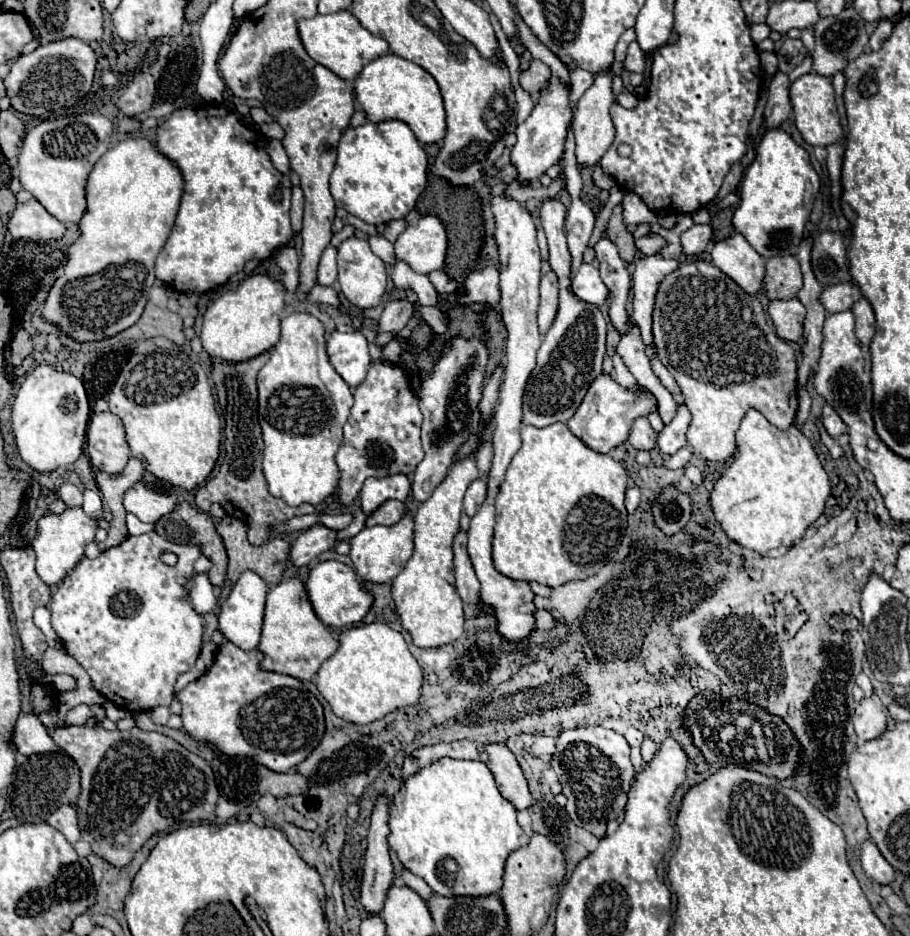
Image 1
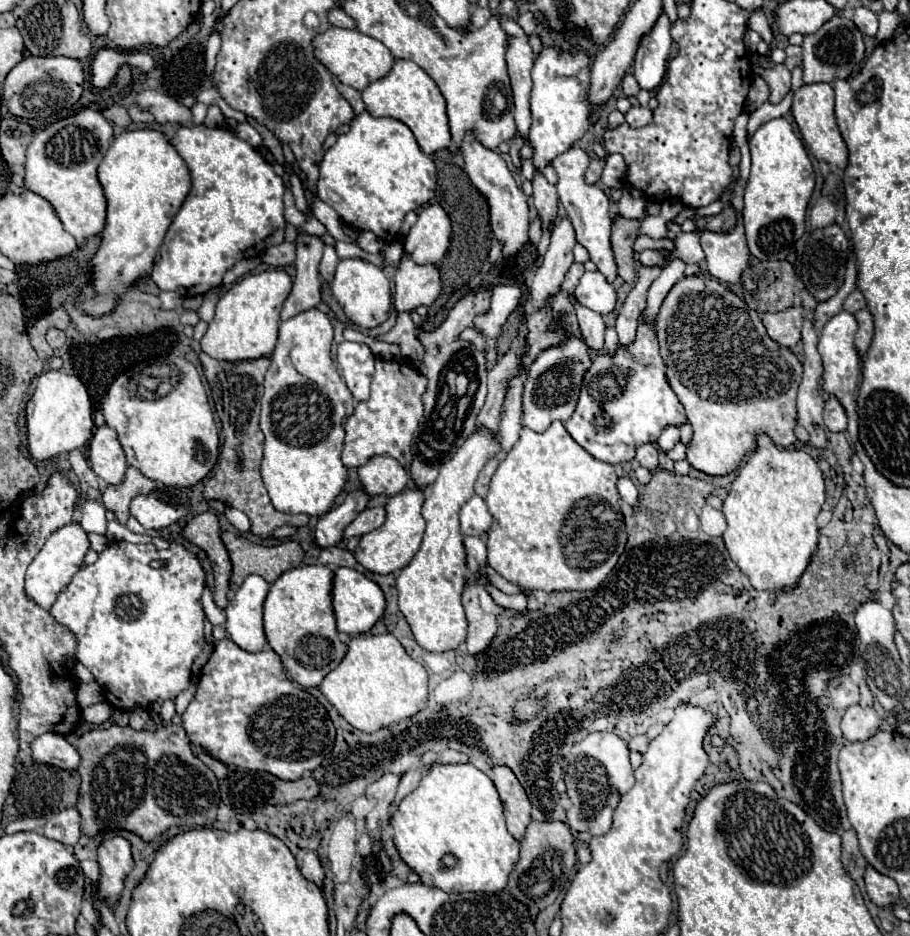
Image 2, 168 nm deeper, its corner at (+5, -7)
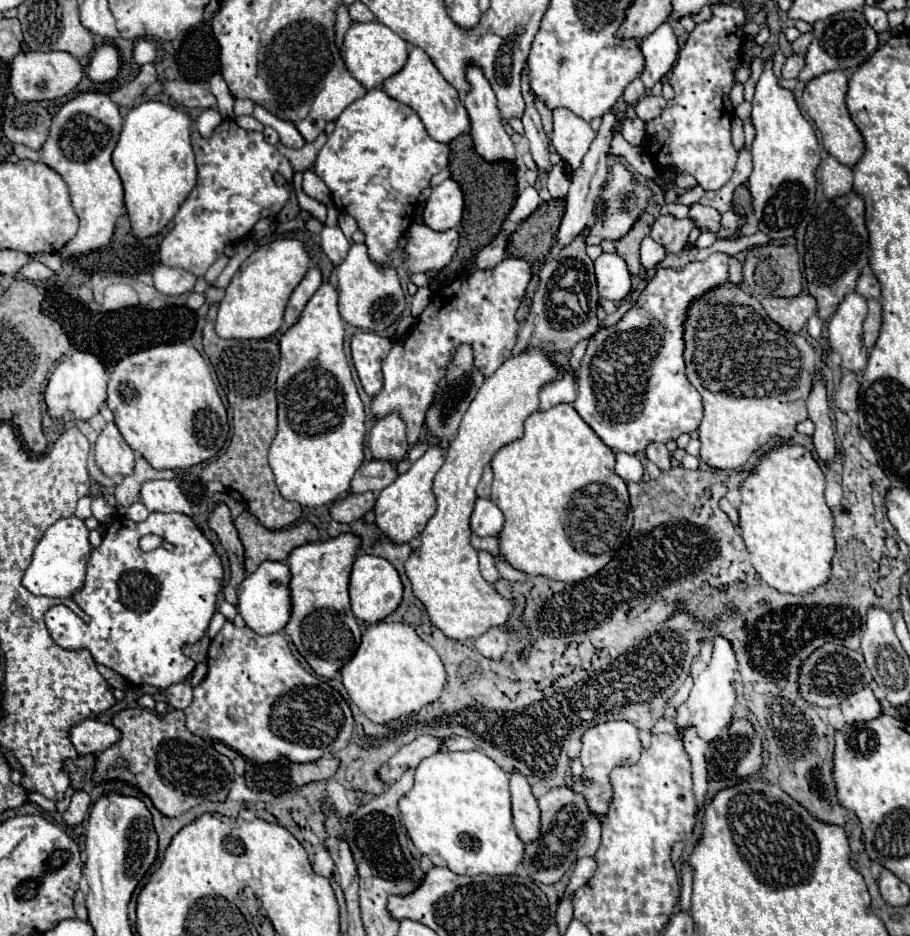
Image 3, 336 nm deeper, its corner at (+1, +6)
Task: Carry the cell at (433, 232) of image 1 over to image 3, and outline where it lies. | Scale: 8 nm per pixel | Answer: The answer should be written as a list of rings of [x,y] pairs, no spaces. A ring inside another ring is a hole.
[[[451,177],[445,179],[441,185],[433,187],[431,197],[427,199],[423,221],[427,227],[435,231],[447,231],[453,227],[459,227],[463,217],[463,193],[457,181]]]

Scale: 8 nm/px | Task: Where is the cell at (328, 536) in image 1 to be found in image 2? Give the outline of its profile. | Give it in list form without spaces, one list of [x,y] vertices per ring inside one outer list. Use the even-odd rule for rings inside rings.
[[[357,490],[349,494],[341,506],[323,514],[315,528],[315,546],[329,548],[341,544],[345,526],[349,526],[349,522],[353,522],[353,518],[365,508],[367,500],[367,494],[363,494],[363,490]]]

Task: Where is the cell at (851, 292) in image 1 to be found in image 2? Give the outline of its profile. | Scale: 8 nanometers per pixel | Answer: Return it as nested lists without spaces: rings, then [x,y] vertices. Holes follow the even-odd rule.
[[[853,290],[853,292],[845,298],[845,302],[843,302],[843,310],[851,312],[851,314],[855,314],[857,310],[863,310],[865,306],[867,306],[867,302],[865,302],[865,298],[863,298],[863,294],[861,294],[859,290]]]

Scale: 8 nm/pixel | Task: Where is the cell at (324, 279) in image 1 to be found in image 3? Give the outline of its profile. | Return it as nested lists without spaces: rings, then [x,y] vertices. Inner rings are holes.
[[[325,225],[321,231],[321,247],[323,247],[325,255],[333,261],[333,265],[339,265],[347,257],[351,243],[339,227],[327,227]]]

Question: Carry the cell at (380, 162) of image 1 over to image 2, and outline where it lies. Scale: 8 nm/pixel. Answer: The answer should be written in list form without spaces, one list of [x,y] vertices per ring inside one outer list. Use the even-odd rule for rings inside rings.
[[[369,112],[351,120],[351,130],[325,152],[319,172],[319,200],[329,204],[345,224],[361,232],[373,230],[385,242],[395,240],[407,212],[435,196],[435,164],[421,152],[413,132],[395,118],[373,118]]]

